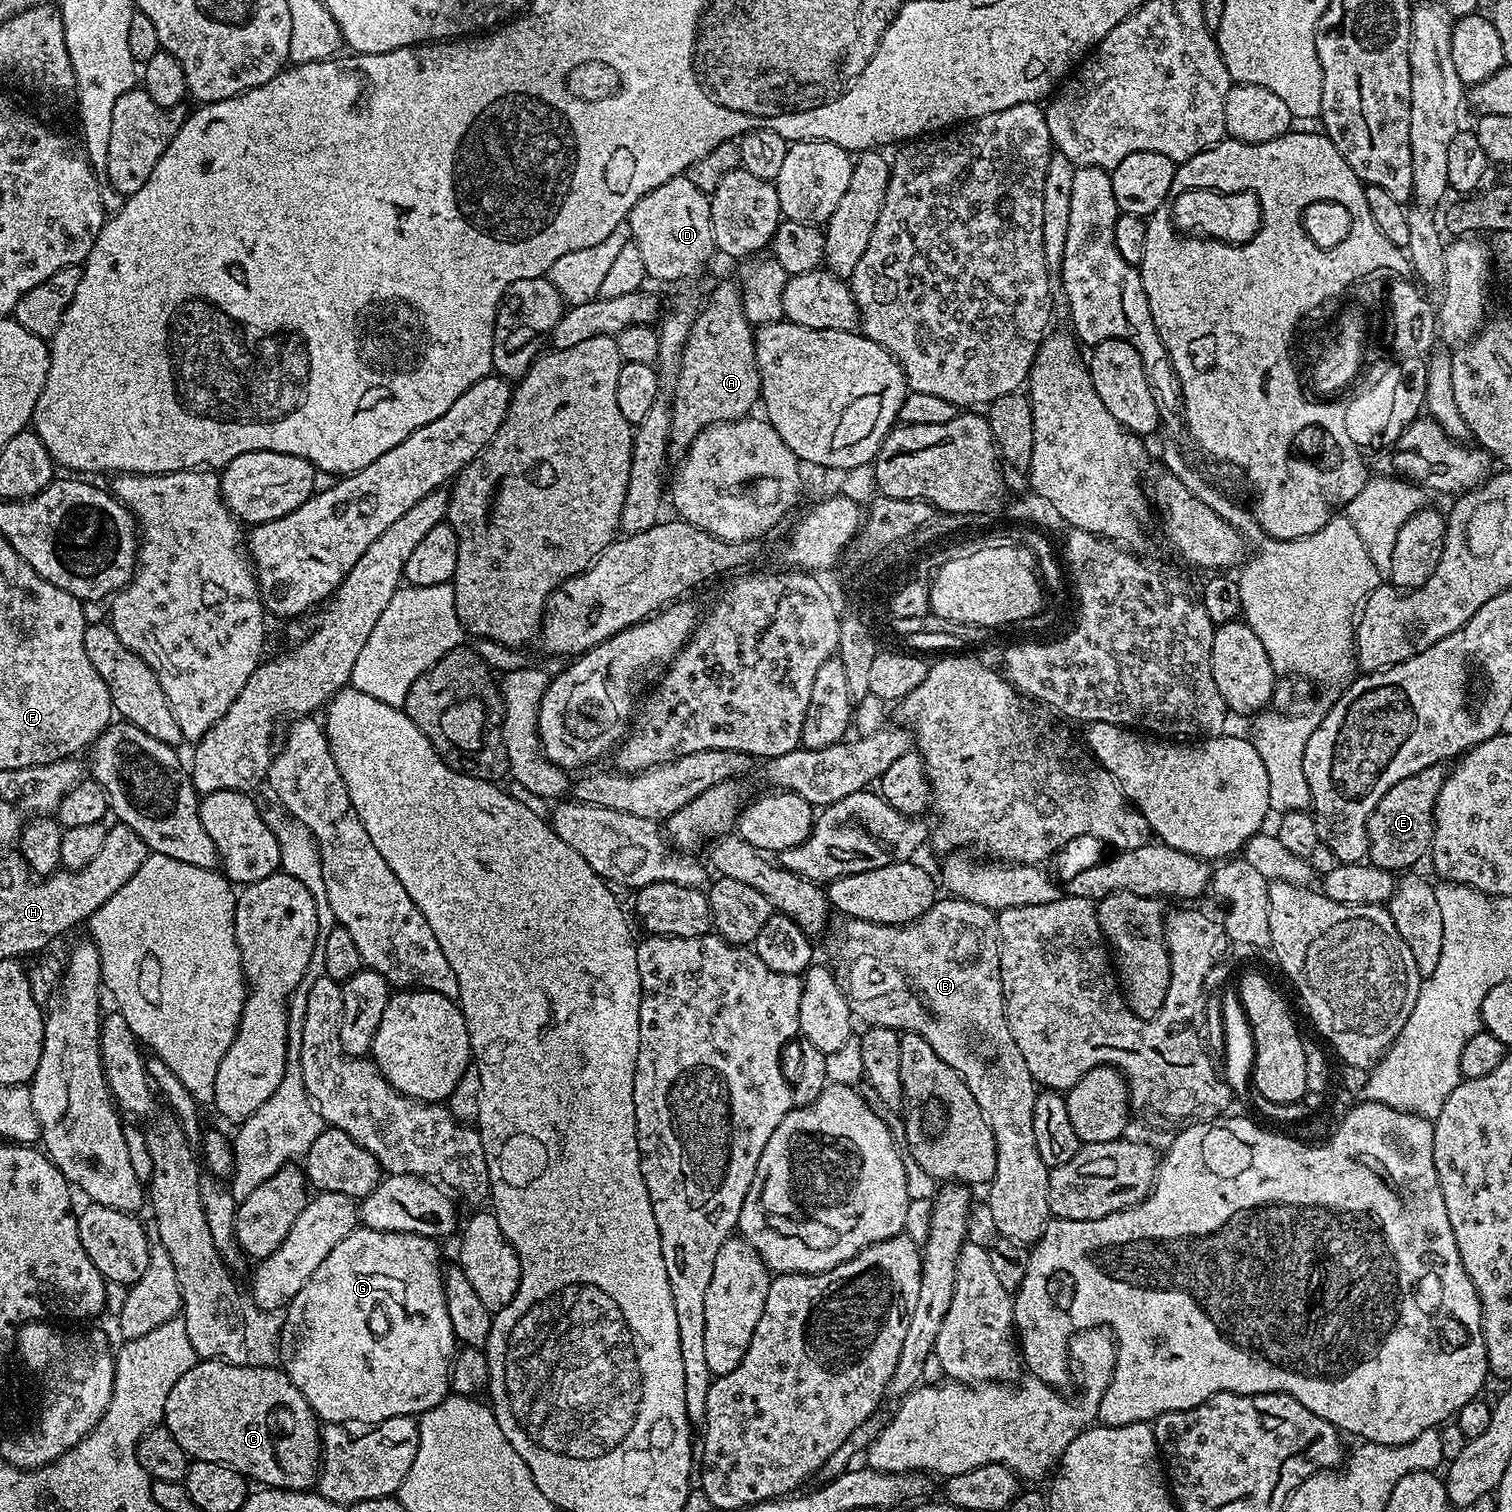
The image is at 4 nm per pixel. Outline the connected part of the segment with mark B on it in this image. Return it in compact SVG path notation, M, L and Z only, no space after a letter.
M940 898L935 904L926 910L912 924L875 924L865 920L854 920L851 918L843 921L840 928L840 941L836 944L836 960L840 964L848 964L848 973L842 976L842 987L844 996L848 999L848 1005L853 1017L857 1021L865 1020L863 1023L877 1028L894 1028L903 1034L906 1032L917 1032L930 1046L934 1046L934 1054L946 1062L966 1082L970 1094L974 1094L974 1102L978 1102L978 1110L982 1110L984 1121L990 1126L996 1143L996 1173L991 1184L987 1185L986 1202L994 1213L994 1226L997 1233L1005 1240L1013 1240L1025 1246L1031 1246L1039 1240L1044 1227L1050 1219L1050 1169L1042 1162L1042 1154L1038 1154L1038 1142L1034 1138L1034 1102L1038 1085L1036 1079L1030 1074L1026 1067L1026 1058L1022 1058L1018 1050L1018 1042L1014 1042L1014 1034L1010 1034L1010 1026L1004 1009L1004 991L1002 990L1002 978L1000 977L1000 931L996 925L997 913L986 906L976 905L974 902L957 898Z

